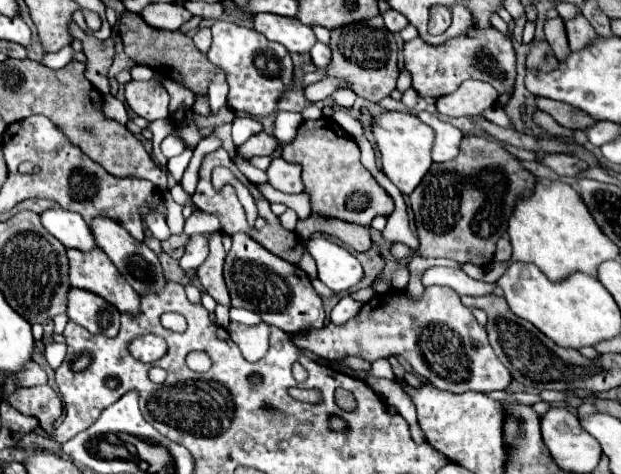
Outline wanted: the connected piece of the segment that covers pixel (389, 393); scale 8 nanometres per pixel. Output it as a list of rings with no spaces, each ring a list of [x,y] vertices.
[[[365,379],[367,383],[371,383],[371,387],[375,387],[375,391],[379,391],[381,399],[387,403],[387,405],[393,405],[397,407],[397,411],[409,421],[411,425],[411,435],[413,435],[413,441],[415,443],[423,443],[425,441],[425,435],[423,431],[419,429],[417,425],[417,409],[415,409],[415,403],[413,399],[409,397],[409,393],[401,387],[399,381],[381,381],[381,379]]]

